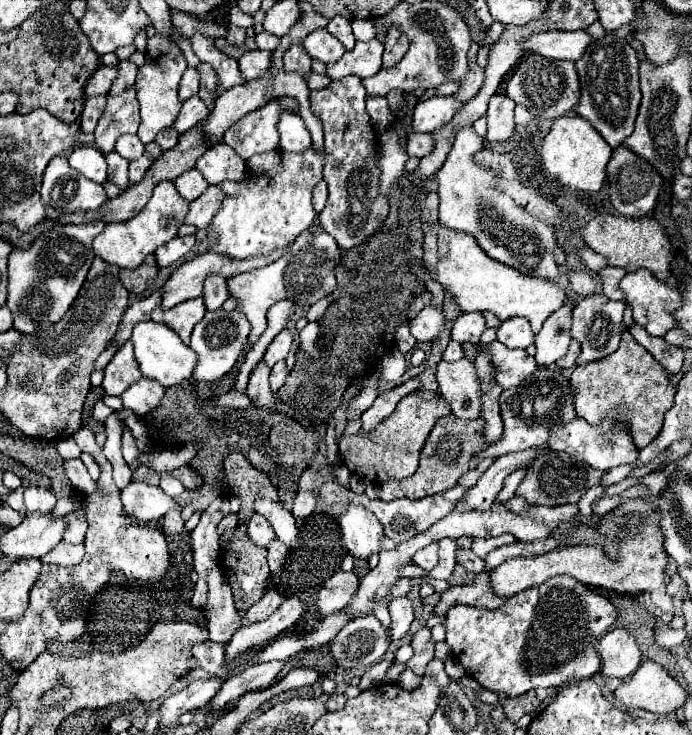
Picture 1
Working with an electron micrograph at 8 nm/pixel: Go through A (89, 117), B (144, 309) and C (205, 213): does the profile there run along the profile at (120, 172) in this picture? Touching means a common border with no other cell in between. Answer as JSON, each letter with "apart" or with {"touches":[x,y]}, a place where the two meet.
{"A":"apart","B":"apart","C":"apart"}

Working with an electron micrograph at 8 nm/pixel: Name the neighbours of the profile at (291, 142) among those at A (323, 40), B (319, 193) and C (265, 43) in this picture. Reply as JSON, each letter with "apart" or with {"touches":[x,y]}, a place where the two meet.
{"A":"apart","B":"apart","C":"apart"}

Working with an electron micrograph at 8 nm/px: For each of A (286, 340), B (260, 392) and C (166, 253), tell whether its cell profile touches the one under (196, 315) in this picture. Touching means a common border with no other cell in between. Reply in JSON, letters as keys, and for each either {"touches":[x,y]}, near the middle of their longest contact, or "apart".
{"A":"apart","B":"apart","C":"apart"}

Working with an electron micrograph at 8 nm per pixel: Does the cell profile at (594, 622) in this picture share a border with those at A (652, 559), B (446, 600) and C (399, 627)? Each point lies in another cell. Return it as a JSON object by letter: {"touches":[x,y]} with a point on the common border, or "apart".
{"A":{"touches":[548,579]},"B":{"touches":[476,607]},"C":"apart"}

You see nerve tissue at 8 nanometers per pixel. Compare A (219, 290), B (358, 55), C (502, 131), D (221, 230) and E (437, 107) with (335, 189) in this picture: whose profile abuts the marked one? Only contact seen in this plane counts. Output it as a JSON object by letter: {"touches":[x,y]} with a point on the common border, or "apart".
{"A":"apart","B":{"touches":[347,76]},"C":"apart","D":{"touches":[324,163]},"E":"apart"}

